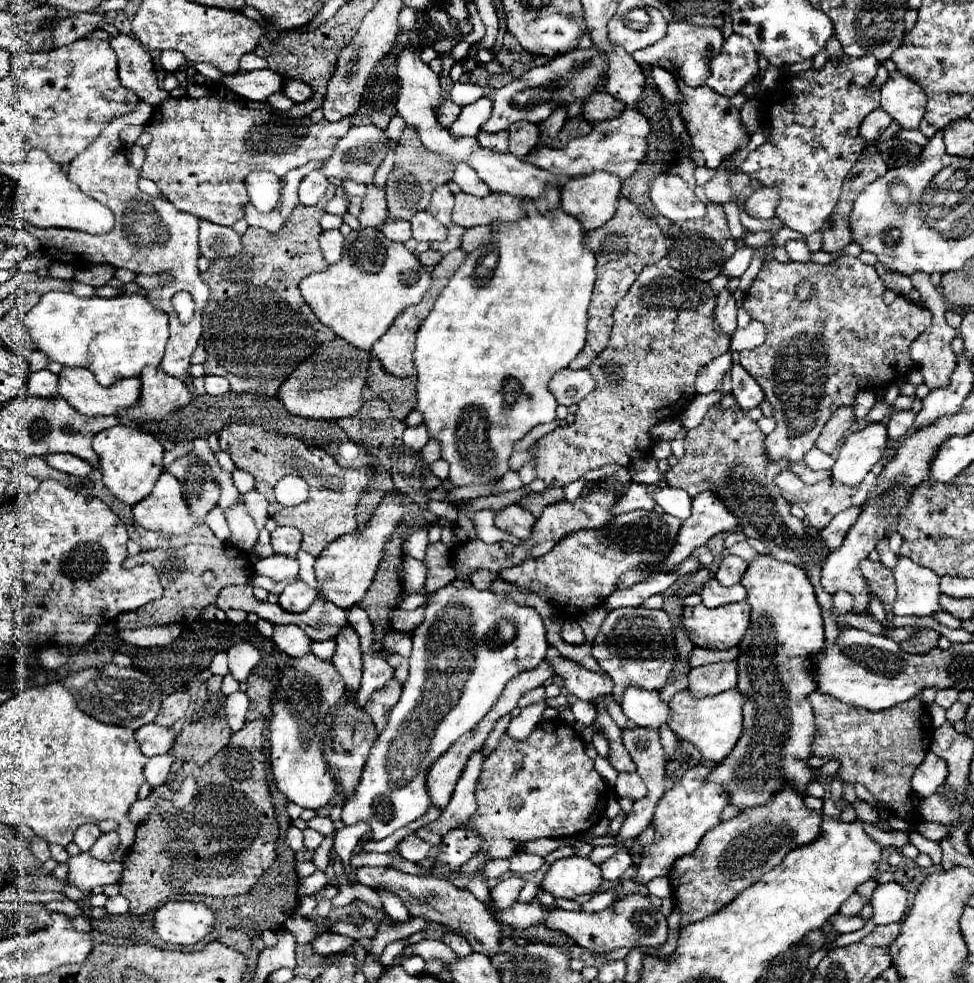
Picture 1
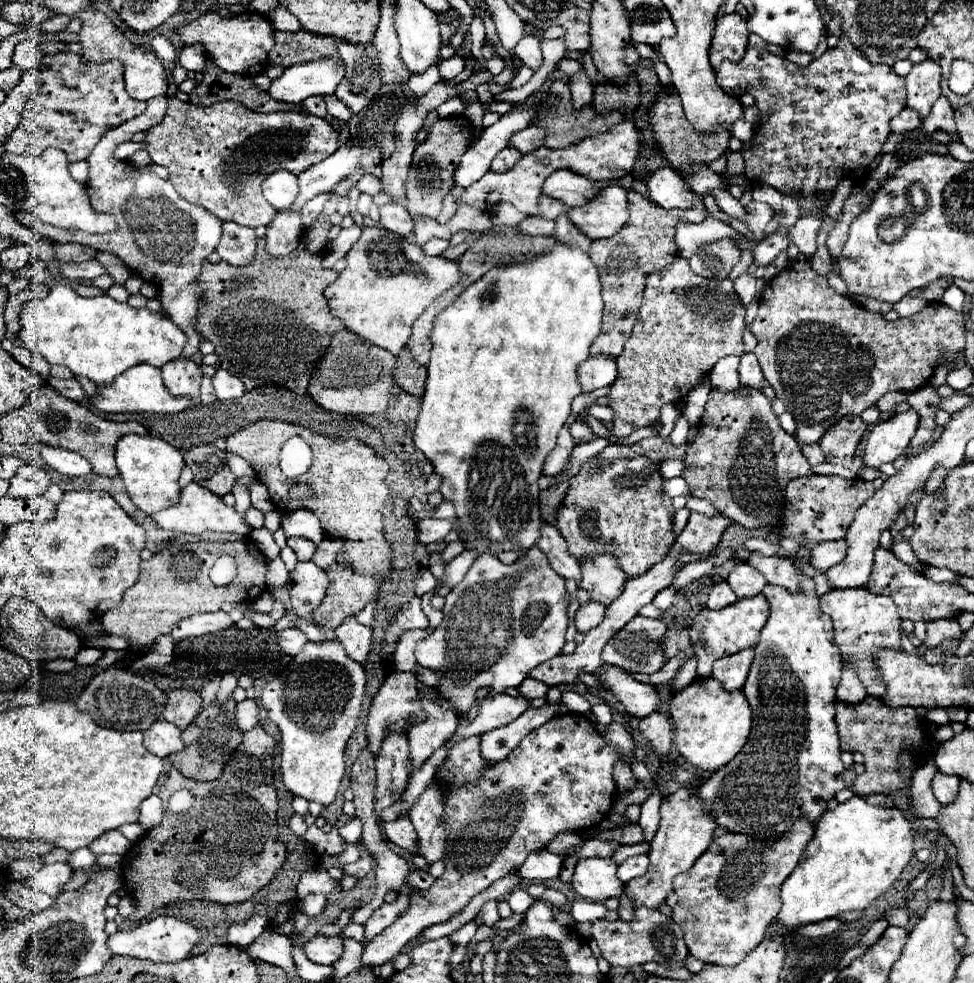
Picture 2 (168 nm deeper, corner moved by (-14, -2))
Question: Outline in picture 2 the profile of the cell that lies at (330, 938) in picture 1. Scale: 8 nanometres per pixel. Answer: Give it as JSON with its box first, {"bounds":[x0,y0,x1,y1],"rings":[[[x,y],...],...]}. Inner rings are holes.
{"bounds":[306,936,342,964],"rings":[[[314,936],[306,944],[306,956],[314,964],[334,964],[342,954],[342,938],[340,936]]]}

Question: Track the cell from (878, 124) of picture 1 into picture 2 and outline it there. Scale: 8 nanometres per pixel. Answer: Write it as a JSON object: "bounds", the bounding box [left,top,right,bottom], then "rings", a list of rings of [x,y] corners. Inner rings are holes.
{"bounds":[890,108,922,132],"rings":[[[904,108],[892,122],[890,122],[890,128],[892,132],[910,132],[914,128],[920,128],[922,126],[922,118],[916,110],[910,110],[910,108]]]}

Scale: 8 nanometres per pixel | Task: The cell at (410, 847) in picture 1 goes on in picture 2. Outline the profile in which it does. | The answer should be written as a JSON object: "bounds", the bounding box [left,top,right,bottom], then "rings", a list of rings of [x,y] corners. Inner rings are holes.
{"bounds":[382,816,416,854],"rings":[[[398,816],[392,822],[382,822],[382,828],[384,828],[384,834],[390,842],[416,854],[416,832],[414,832],[408,816]]]}

